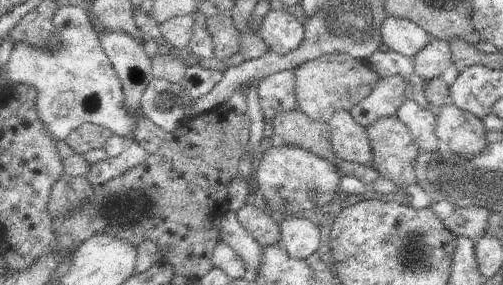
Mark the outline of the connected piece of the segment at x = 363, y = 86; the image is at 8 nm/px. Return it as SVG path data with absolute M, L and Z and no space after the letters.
M347 51L341 54L325 54L316 60L305 62L295 68L294 76L298 110L305 112L311 120L327 123L337 110L350 112L353 106L365 100L380 78L367 62L352 58Z

